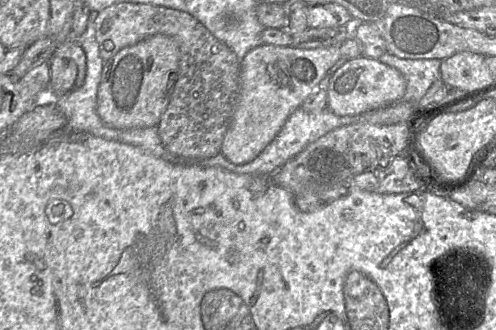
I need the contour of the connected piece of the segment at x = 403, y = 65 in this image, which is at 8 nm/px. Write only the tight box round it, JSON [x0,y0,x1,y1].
[377,52,442,104]

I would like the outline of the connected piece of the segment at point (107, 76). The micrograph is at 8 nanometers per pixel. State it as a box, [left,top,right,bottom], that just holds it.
[97,34,179,129]

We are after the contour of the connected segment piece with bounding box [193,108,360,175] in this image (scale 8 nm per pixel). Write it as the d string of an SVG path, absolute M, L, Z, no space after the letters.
M298 108L288 117L277 136L251 162L246 164L233 164L230 161L225 160L220 155L193 162L199 162L205 167L219 166L238 174L272 175L289 159L294 157L312 142L336 128L352 124L357 121L360 121L360 116L341 117L331 112L328 108L318 113L307 112L302 108Z

